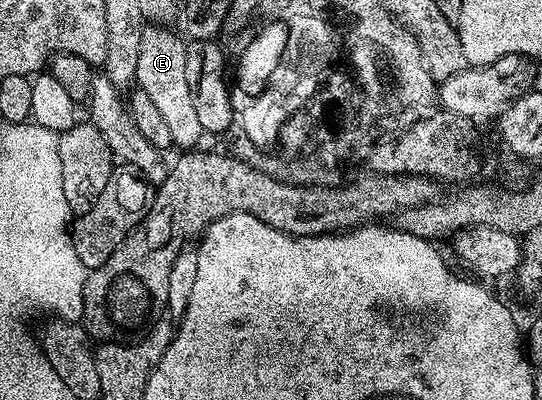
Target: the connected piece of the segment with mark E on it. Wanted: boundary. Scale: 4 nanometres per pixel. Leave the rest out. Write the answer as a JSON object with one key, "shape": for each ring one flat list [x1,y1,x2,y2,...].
{"shape":[[168,25,145,26,138,49,138,69,135,86,150,93,154,106,162,113,166,125,172,134,172,142,180,149,192,149,205,134,202,124,198,122,198,112,194,110,194,97,190,81,186,77,186,57,188,48,179,34,175,35]]}

